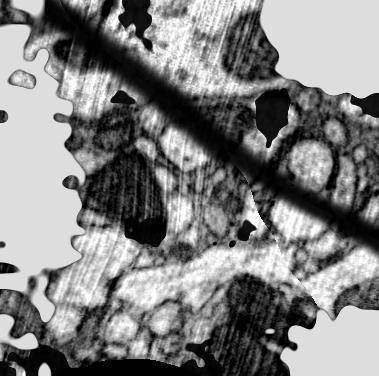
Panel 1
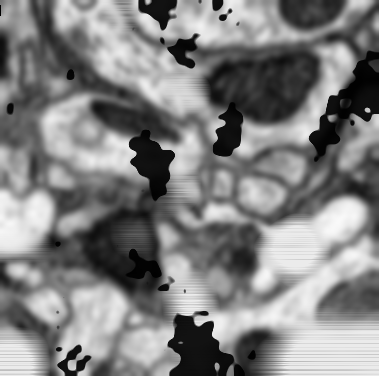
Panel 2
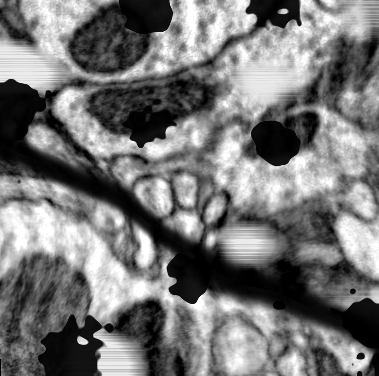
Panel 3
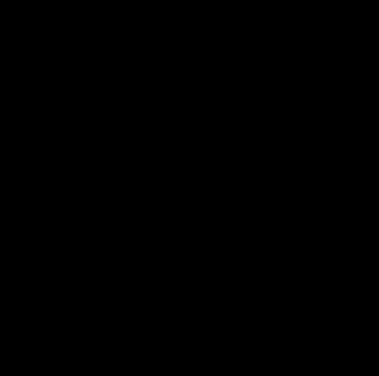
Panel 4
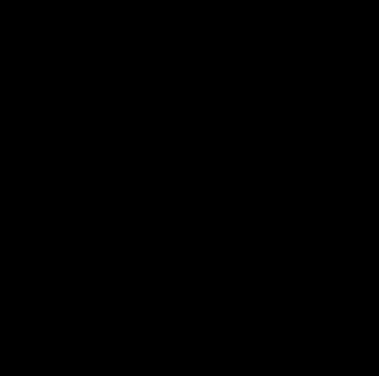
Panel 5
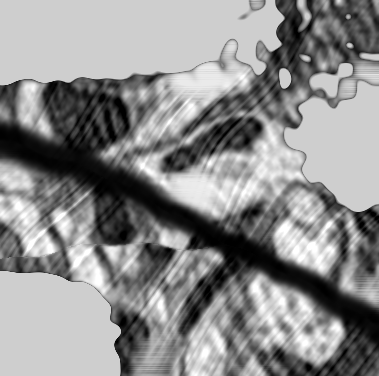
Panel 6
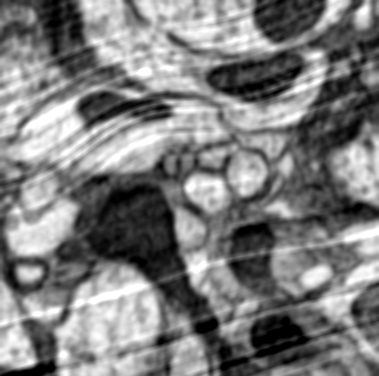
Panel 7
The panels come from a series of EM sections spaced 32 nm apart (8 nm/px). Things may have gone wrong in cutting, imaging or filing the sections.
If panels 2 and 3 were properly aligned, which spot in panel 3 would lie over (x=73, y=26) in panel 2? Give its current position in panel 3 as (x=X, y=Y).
(x=346, y=34)

